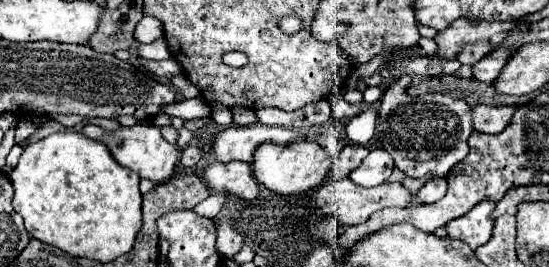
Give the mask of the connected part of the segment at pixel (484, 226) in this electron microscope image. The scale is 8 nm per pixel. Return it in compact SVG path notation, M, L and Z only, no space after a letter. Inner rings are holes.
M479 202L473 210L451 220L445 226L447 236L469 244L471 250L477 250L479 246L483 246L491 238L493 218L489 218L489 214L493 212L493 208L495 208L493 202Z

